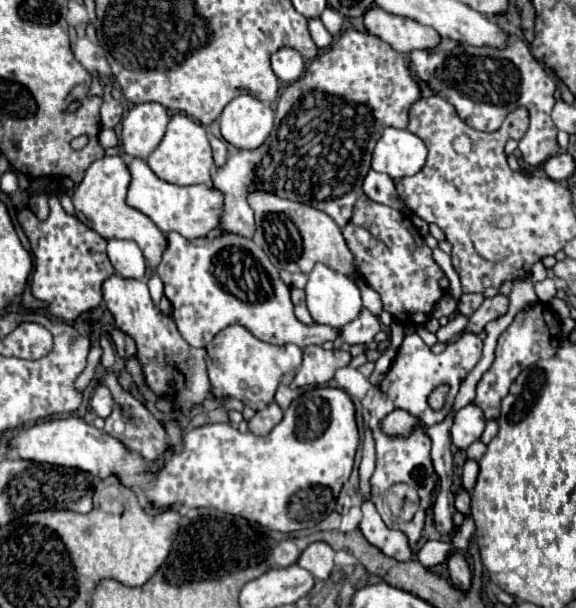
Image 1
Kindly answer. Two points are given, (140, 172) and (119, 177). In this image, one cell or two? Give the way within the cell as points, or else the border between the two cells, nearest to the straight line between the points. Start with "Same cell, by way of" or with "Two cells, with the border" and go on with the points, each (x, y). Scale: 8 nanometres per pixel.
Two cells, with the border (127, 160), (131, 173), (131, 183), (126, 197), (127, 204), (136, 208), (139, 212), (143, 212), (145, 216), (149, 216), (156, 225)

